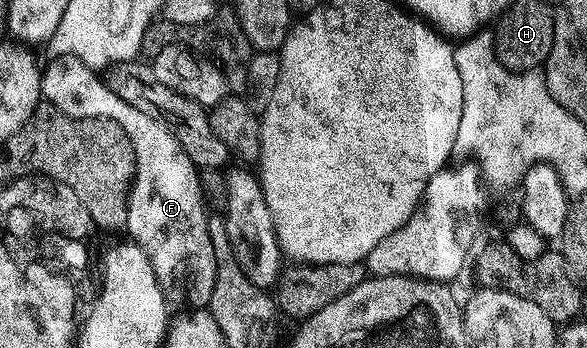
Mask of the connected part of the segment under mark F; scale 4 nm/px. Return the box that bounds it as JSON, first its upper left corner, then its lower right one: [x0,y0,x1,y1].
[42,54,216,308]

